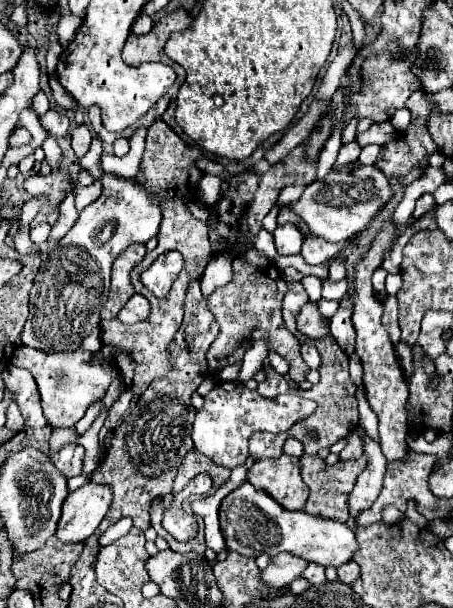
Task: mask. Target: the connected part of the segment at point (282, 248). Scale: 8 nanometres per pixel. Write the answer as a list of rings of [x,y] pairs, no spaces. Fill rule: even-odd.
[[[277,226],[273,232],[275,238],[275,248],[279,254],[289,256],[289,254],[299,254],[301,244],[303,244],[303,234],[295,230],[295,226]]]

